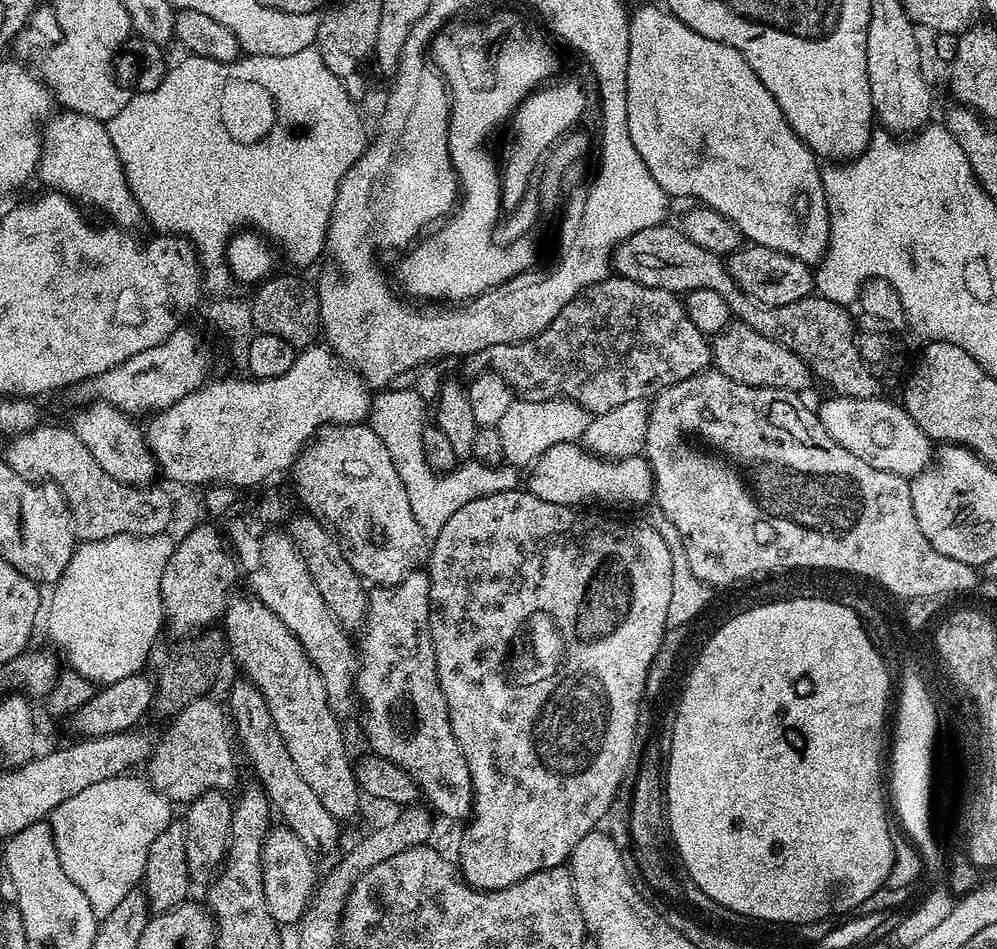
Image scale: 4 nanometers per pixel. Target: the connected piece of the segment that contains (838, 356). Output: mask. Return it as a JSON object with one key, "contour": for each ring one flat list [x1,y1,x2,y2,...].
{"contour":[[819,294,802,298,798,302,786,302,786,306,773,306,776,309,776,339,774,342,794,350,804,359,813,373,816,372,832,387,831,391,838,396,850,398,870,398,877,395,876,380,865,369,858,354,854,328,854,316,847,307,835,304]]}

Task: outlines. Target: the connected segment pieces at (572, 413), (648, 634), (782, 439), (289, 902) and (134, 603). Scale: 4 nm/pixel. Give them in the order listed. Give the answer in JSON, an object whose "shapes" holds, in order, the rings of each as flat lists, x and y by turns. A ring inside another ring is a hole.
{"shapes":[[[516,398,511,401,509,409,502,415,502,420,495,429,501,438,504,460,513,466,528,466,550,446,579,441,589,419,590,413,586,409,568,399,530,402]],[[517,487,466,502,462,510,446,518,446,526,442,526,430,544,432,557,426,565,430,582,428,633,436,655,436,683,440,685,448,707,446,724,452,729,460,753,466,758,472,779,470,819,460,840,458,868,464,883,474,890,502,890,522,882,522,878,535,872,561,867,571,857,574,846,593,831,588,824,596,828,592,820,599,825,607,817,610,797,625,770,629,745,632,745,637,700,644,682,644,668,648,669,648,660,656,651,667,625,666,609,670,606,672,581,670,550,666,542,662,542,662,534,658,534,651,523,631,524,628,520,611,520,608,516,595,516,592,512,595,511,581,510,571,504,546,502],[508,653,520,653,516,656,516,664,508,664],[504,668,512,668,512,672,528,672,528,676,520,676,520,680,548,680,548,684,504,684,504,680,512,680]],[[705,370,662,389,651,401,642,455,652,471,654,504,660,507,659,515,670,518,674,530,678,530,678,538,682,538,682,550,688,551,688,558,695,572,704,579,727,581,752,571,774,574,780,568,823,564,868,573,869,576,883,580,884,584,888,584,895,592,905,594,935,593,938,590,968,588,969,585,976,588,977,569,973,565,958,562,955,558,946,558,946,554,938,554,938,550,934,550,934,546,926,542,926,534,922,534,922,526,918,526,918,518,914,518,914,502,910,498,909,481,898,474,878,470,870,466,870,462,862,462,862,458,854,458,850,450,842,450,842,446,838,446,834,438,826,434,819,415,813,409,811,412,800,399,801,397,794,392,742,385,724,376,720,371]],[[273,827,269,831,262,846,262,886,266,906,276,923,281,926,296,926,308,909,308,901,318,883,318,875,316,876,316,868,312,865,313,853,310,849,288,827,279,827]],[[167,535,162,536,115,536,114,538,102,538,101,540,86,540,77,543,72,549,72,556,66,562,66,566,62,570,62,574,54,582,56,588,52,592,52,601,47,601,46,612,48,608,48,636,57,644,55,647,68,659,67,667,71,671,76,672,82,679,89,682,95,682,97,685,103,686,113,684,127,676,135,676,141,671,140,668,149,663,150,657,154,652,154,645,157,643,156,635,160,632,160,624,165,623,164,609,160,605,160,579,162,578,162,570,166,566,166,562,170,558,174,547,173,541]]]}

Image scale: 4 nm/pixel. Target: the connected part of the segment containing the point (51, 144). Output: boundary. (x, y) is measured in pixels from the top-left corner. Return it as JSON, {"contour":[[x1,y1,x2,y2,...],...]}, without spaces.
{"contour":[[57,111,42,129,38,180,45,184,45,189,61,192,63,196,75,200,85,209,101,208,117,228,136,230,136,227,142,224,142,213,124,178,124,167,110,142,107,127,99,120,86,118,84,114,77,112]]}

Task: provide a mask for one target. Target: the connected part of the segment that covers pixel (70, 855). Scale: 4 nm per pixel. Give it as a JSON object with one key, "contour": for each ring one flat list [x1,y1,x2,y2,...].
{"contour":[[121,774,119,776,113,776,110,780,94,782,94,786,86,786,86,790,74,794,70,798,66,798,66,802,62,802,58,805,56,811,53,812,50,817,52,841,56,847,60,870,68,877,73,888,82,890,86,902,90,902,90,910,97,918,102,918,106,914,110,914,110,910,114,910,114,906,118,906,118,902,122,902,122,898,126,898,126,894,133,892,137,885,143,881,144,867,146,866,146,858,150,850,150,842,154,842,154,838,158,838,158,834,162,834,162,830,166,830,166,826,173,823,174,820,174,816,172,816,173,805,170,803,168,797,161,794,161,792,157,792,151,784,145,782,143,779,140,780,135,780,132,774]]}

